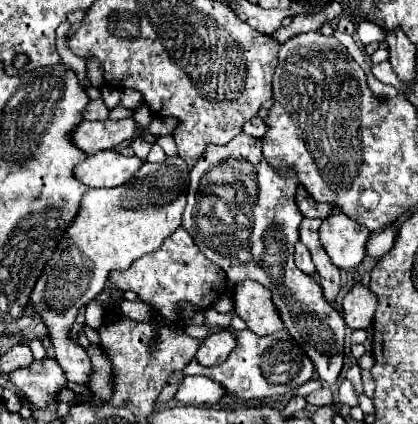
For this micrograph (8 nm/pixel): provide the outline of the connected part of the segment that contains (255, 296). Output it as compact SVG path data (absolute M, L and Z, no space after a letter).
M244 280L234 286L234 312L246 322L256 336L268 336L284 328L276 308L272 308L272 294L254 280Z

